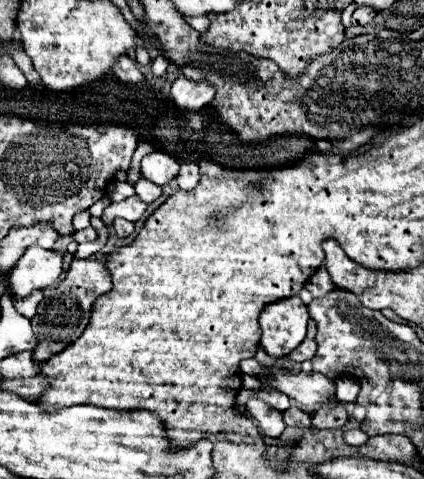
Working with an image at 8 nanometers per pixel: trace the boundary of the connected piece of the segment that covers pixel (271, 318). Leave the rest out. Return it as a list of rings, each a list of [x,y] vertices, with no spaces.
[[[291,296],[285,300],[277,300],[273,304],[267,304],[259,316],[259,324],[263,330],[261,346],[271,356],[285,356],[287,352],[291,352],[291,348],[295,348],[303,342],[305,332],[307,332],[307,322],[309,322],[309,312],[299,296]]]

